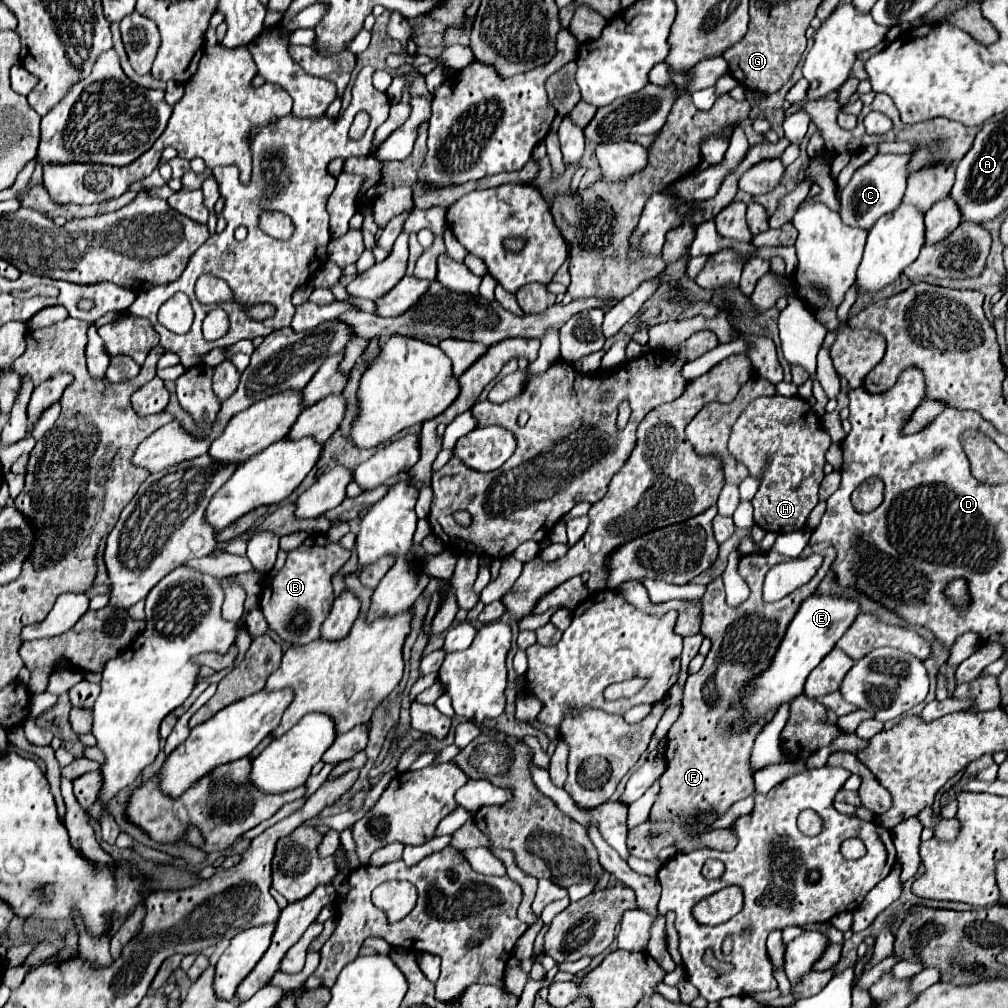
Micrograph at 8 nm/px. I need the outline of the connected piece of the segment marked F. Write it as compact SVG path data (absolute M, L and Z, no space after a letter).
M815 544L807 546L805 556L821 554L823 564L817 570L815 578L811 582L803 584L789 596L785 596L779 602L767 604L761 598L761 586L763 578L769 568L775 564L785 562L785 556L779 554L747 554L739 560L739 574L745 578L745 582L751 588L751 596L737 608L729 608L725 604L725 590L723 590L723 578L717 576L707 584L707 590L701 598L701 632L711 638L711 650L705 658L703 668L687 678L685 694L681 702L681 714L671 726L667 734L667 750L665 750L665 762L667 768L661 776L661 792L653 804L653 810L649 814L649 822L675 822L681 826L703 826L703 818L707 814L715 814L721 818L737 800L747 798L753 790L753 774L749 770L749 754L755 736L759 734L761 726L767 722L759 722L759 726L745 730L743 734L731 734L723 738L721 734L729 732L731 720L735 714L731 714L731 702L735 702L737 688L751 678L751 674L759 674L763 666L771 660L771 654L775 654L775 646L779 646L779 638L783 638L783 630L787 630L787 622L795 616L795 610L799 604L809 598L819 582L829 572L829 566L835 558L835 550L829 544Z

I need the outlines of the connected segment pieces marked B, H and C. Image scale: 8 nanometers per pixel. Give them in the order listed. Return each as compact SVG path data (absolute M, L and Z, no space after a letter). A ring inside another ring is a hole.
M311 534L299 548L287 554L287 562L281 570L273 574L269 580L269 598L261 598L259 610L263 612L269 628L289 644L309 644L319 638L319 626L323 618L327 618L333 606L333 588L331 576L341 570L341 566L349 560L351 552L333 544L325 538L325 534Z
M763 396L733 424L729 452L747 466L749 474L759 478L759 490L751 500L755 524L769 532L793 532L805 526L809 512L817 504L817 490L823 480L825 452L831 438L811 404L801 396Z
M879 154L867 166L855 170L851 182L841 192L839 216L847 226L871 230L871 226L901 204L907 184L907 154Z

